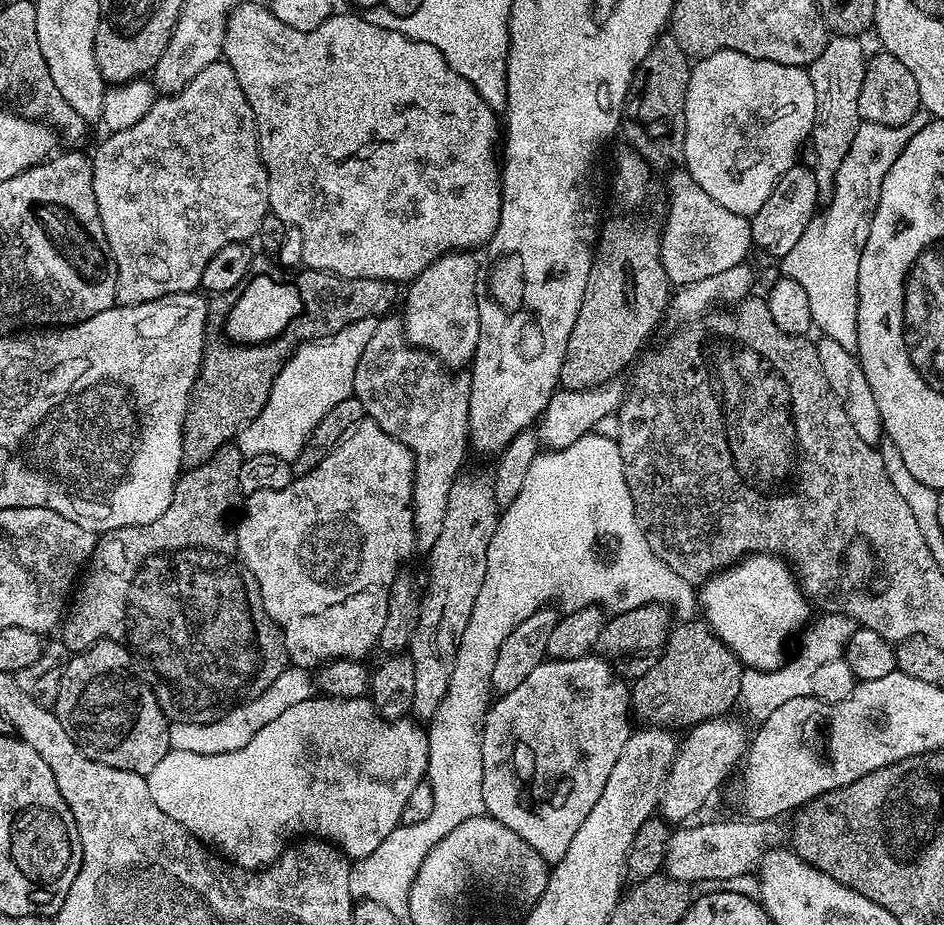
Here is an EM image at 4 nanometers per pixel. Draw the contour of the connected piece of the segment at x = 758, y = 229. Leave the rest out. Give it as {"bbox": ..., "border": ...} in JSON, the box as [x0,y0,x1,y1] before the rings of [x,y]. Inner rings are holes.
{"bbox":[750,164,822,258],"border":[[[793,164],[786,174],[782,174],[782,178],[778,178],[774,190],[770,190],[770,198],[762,202],[762,210],[750,217],[753,245],[775,258],[783,258],[794,250],[798,238],[802,238],[809,222],[817,215],[816,203],[822,200],[815,171],[811,167],[803,168],[802,164]]]}

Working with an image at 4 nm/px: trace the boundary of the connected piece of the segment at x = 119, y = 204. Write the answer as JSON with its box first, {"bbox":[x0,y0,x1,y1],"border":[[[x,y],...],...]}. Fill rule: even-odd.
{"bbox":[91,62,270,304],"border":[[[217,62],[206,66],[194,82],[190,82],[174,96],[161,95],[150,106],[150,114],[140,119],[130,130],[118,130],[105,135],[96,156],[91,157],[92,177],[94,178],[94,198],[98,202],[98,214],[102,218],[102,230],[106,230],[106,242],[112,251],[112,261],[116,264],[116,304],[142,304],[146,300],[157,300],[179,292],[194,292],[200,288],[202,270],[206,270],[206,262],[222,250],[222,246],[242,244],[259,233],[262,218],[270,214],[268,206],[268,175],[264,164],[260,161],[260,143],[256,137],[254,114],[250,110],[250,102],[246,102],[246,94],[242,94],[242,86],[238,86],[238,78],[227,62]]]}

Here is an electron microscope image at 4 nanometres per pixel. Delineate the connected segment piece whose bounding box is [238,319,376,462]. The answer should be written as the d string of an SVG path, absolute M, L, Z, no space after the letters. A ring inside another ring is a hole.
M375 319L363 320L323 340L301 344L282 366L258 418L249 422L239 434L238 447L245 457L270 454L291 462L298 450L306 446L306 438L310 438L314 426L322 422L326 410L353 395L354 370L375 329Z

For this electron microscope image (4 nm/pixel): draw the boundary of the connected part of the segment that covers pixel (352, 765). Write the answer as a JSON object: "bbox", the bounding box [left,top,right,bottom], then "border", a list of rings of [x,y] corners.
{"bbox":[146,698,428,870],"border":[[[313,698],[306,702],[298,702],[298,706],[290,706],[290,710],[278,714],[278,718],[274,718],[274,722],[266,722],[266,726],[262,726],[262,730],[258,730],[258,734],[254,734],[254,738],[250,738],[250,742],[246,742],[246,746],[242,750],[203,752],[202,754],[189,754],[186,750],[177,752],[170,750],[166,754],[166,758],[162,758],[162,762],[158,762],[158,766],[154,766],[154,770],[146,779],[150,798],[154,798],[154,803],[157,804],[158,810],[162,810],[162,814],[170,814],[170,818],[174,818],[174,822],[181,824],[191,836],[197,836],[201,844],[215,850],[225,860],[235,864],[237,868],[259,870],[276,861],[282,851],[281,845],[293,838],[319,838],[339,848],[345,857],[351,858],[353,861],[366,858],[366,854],[374,854],[374,850],[378,850],[378,845],[395,828],[400,827],[402,806],[406,806],[406,798],[410,798],[414,786],[418,786],[425,779],[427,771],[428,734],[415,719],[385,720],[378,715],[376,707],[368,698],[354,700]]]}

